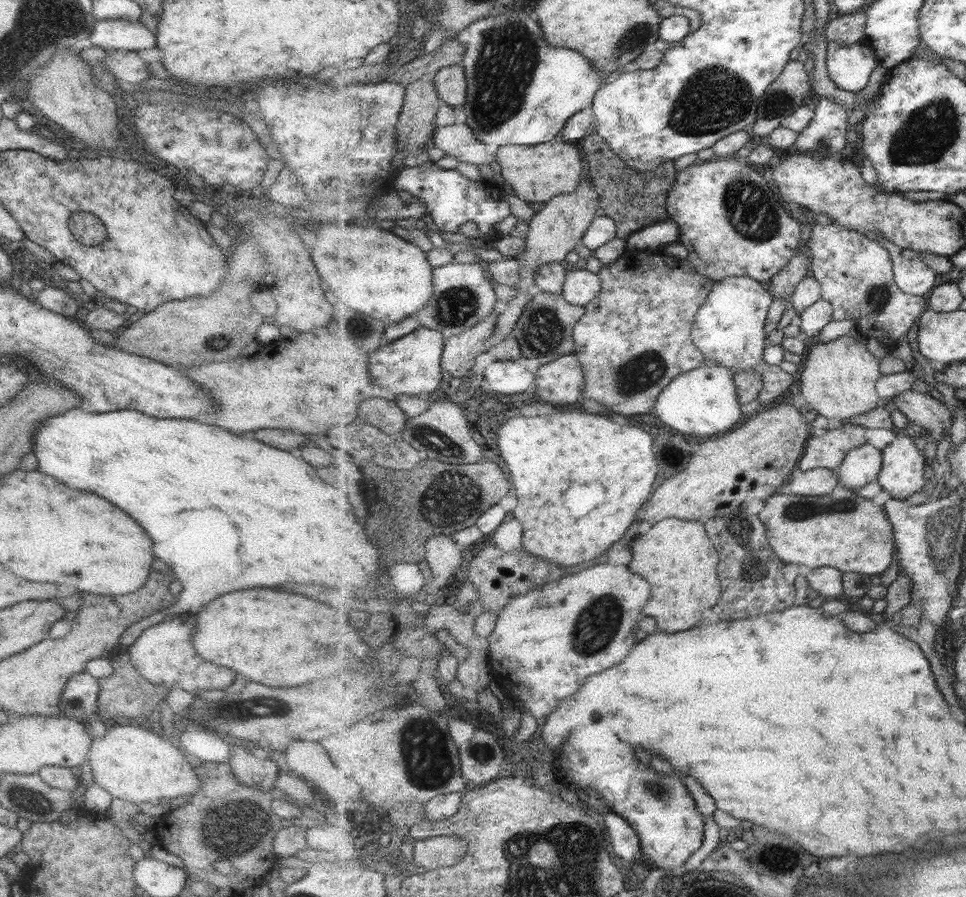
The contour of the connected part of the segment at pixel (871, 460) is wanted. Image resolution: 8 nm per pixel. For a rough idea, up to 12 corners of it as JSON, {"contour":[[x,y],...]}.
{"contour":[[852,448],[838,469],[840,484],[859,489],[877,481],[884,452]]}

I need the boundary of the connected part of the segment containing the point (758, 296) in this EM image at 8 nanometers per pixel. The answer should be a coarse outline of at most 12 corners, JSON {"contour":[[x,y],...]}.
{"contour":[[717,281],[693,327],[705,360],[754,370],[774,303],[761,281]]}

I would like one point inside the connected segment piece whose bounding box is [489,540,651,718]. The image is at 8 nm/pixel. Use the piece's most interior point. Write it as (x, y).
(554, 637)

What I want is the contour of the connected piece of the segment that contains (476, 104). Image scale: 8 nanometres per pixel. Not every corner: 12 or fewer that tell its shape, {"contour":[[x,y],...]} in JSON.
{"contour":[[509,7],[457,40],[465,122],[497,148],[560,139],[604,74]]}

